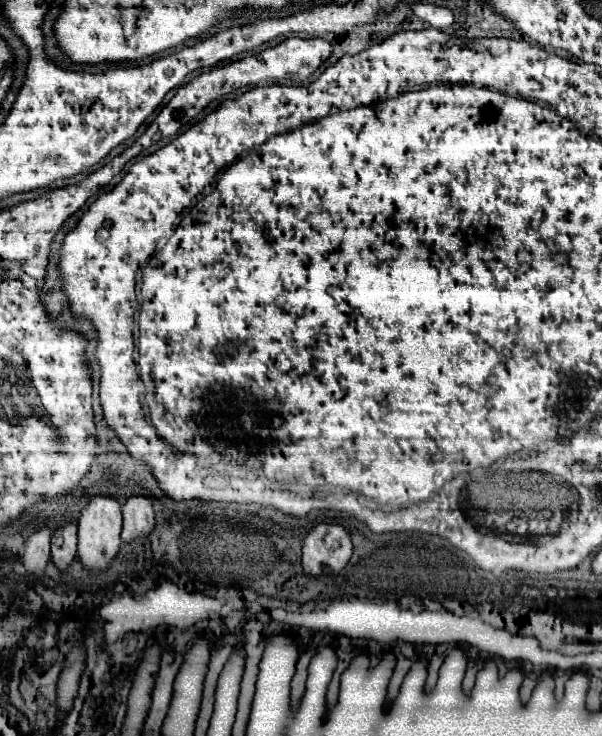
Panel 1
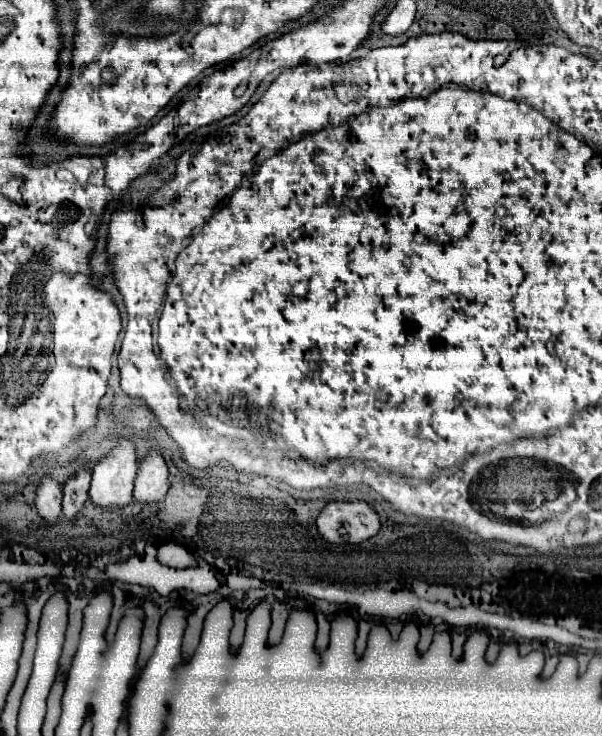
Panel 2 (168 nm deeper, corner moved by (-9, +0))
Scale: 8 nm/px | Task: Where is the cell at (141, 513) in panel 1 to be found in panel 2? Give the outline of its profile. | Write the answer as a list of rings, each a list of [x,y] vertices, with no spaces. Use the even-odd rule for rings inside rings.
[[[149,452],[143,458],[143,464],[137,472],[133,498],[139,504],[151,504],[151,502],[163,500],[169,490],[167,476],[169,476],[169,472],[167,472],[167,464],[165,464],[163,456],[159,452]]]

